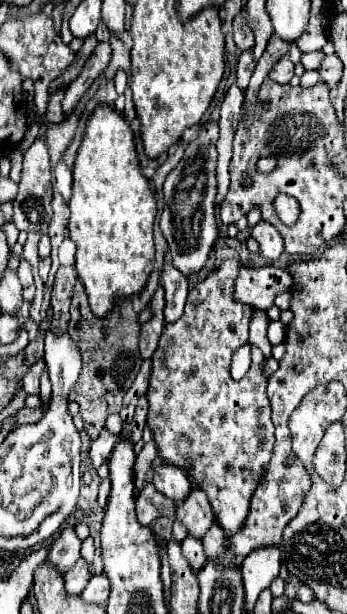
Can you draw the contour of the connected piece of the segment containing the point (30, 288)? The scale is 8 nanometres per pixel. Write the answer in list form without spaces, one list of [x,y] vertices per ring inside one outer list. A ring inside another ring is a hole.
[[[22,259],[20,261],[20,267],[18,267],[18,277],[20,277],[20,281],[22,281],[22,285],[24,285],[24,301],[32,301],[34,299],[34,279],[32,279],[32,271],[30,271],[30,265],[28,265],[28,261],[26,259]]]

